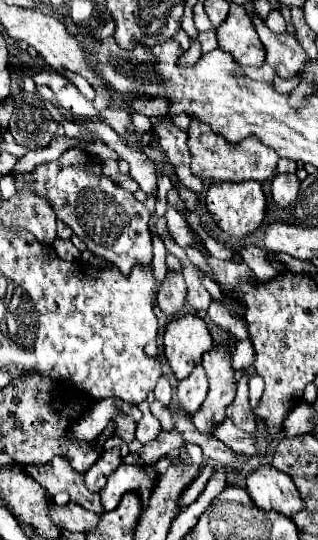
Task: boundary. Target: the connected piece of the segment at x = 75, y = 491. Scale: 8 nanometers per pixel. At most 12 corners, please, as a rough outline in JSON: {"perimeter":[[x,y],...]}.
{"perimeter":[[56,457],[46,467],[26,467],[26,473],[50,495],[66,491],[70,499],[102,513],[98,493],[84,487],[68,459]]}

